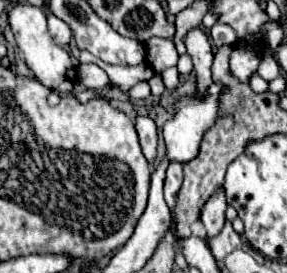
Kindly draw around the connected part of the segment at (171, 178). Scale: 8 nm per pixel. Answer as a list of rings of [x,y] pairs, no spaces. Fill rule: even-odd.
[[[169,164],[167,172],[165,172],[165,188],[163,188],[165,202],[169,208],[175,208],[181,184],[183,184],[183,166],[181,164]]]

